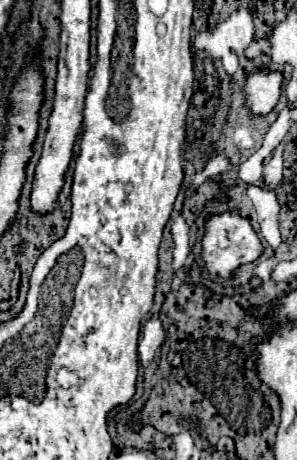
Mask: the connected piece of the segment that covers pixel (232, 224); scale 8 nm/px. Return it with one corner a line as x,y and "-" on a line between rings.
226,210
206,220
206,232
202,238
202,260
210,274
216,274
220,278
234,278
240,266
258,260
262,254
264,254
264,246
258,234
254,232
250,220
242,218
238,210

